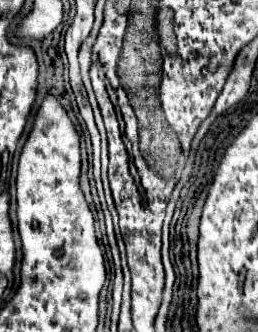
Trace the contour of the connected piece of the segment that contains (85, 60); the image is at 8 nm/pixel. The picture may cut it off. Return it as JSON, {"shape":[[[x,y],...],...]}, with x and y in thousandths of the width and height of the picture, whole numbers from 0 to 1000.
{"shape":[[[364,66],[364,84],[357,84],[349,108],[326,120],[326,133],[318,133],[318,145],[310,145],[310,169],[302,169],[326,259],[333,259],[333,271],[349,271],[349,277],[357,277],[357,259],[349,259],[349,229],[341,229],[341,211],[349,211],[349,193],[357,193],[357,139],[364,139],[364,127],[372,127],[380,90],[388,90],[388,78],[380,78],[380,66]]]}

